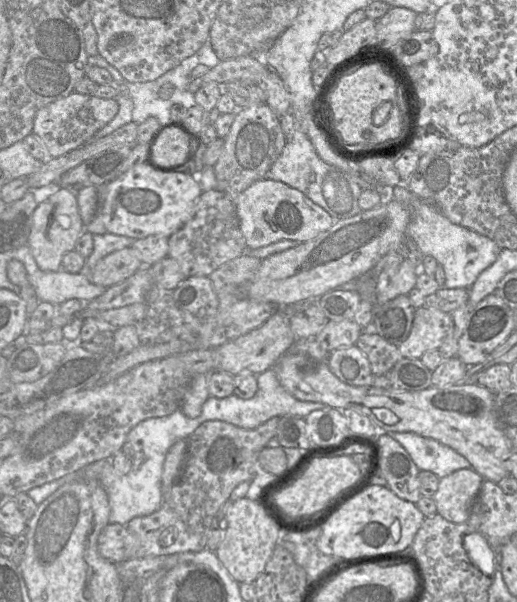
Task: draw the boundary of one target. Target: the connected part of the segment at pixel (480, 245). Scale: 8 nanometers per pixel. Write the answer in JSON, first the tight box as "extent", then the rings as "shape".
{"extent":[385,183,501,289],"shape":[[[401,183],[392,189],[385,189],[385,199],[394,199],[407,208],[410,213],[407,236],[413,239],[424,255],[434,257],[443,266],[446,289],[469,289],[480,273],[496,261],[501,249],[494,241],[452,223],[431,202],[421,199],[405,184]]]}

